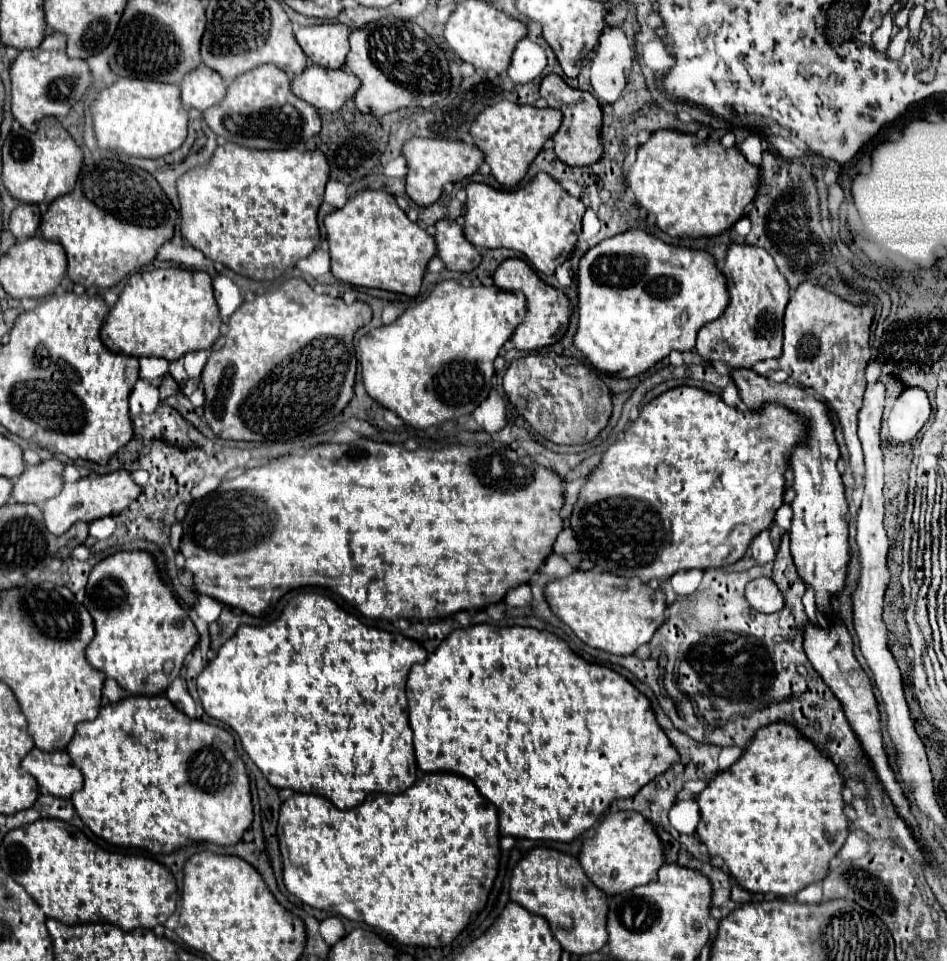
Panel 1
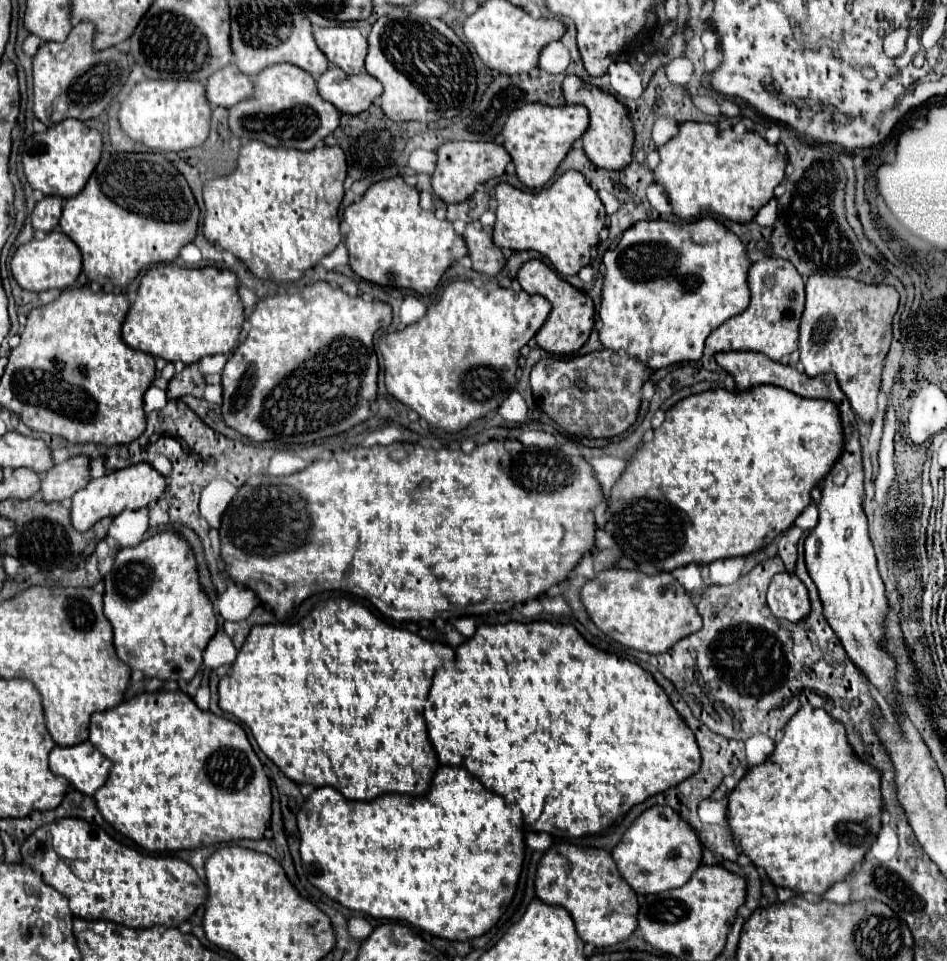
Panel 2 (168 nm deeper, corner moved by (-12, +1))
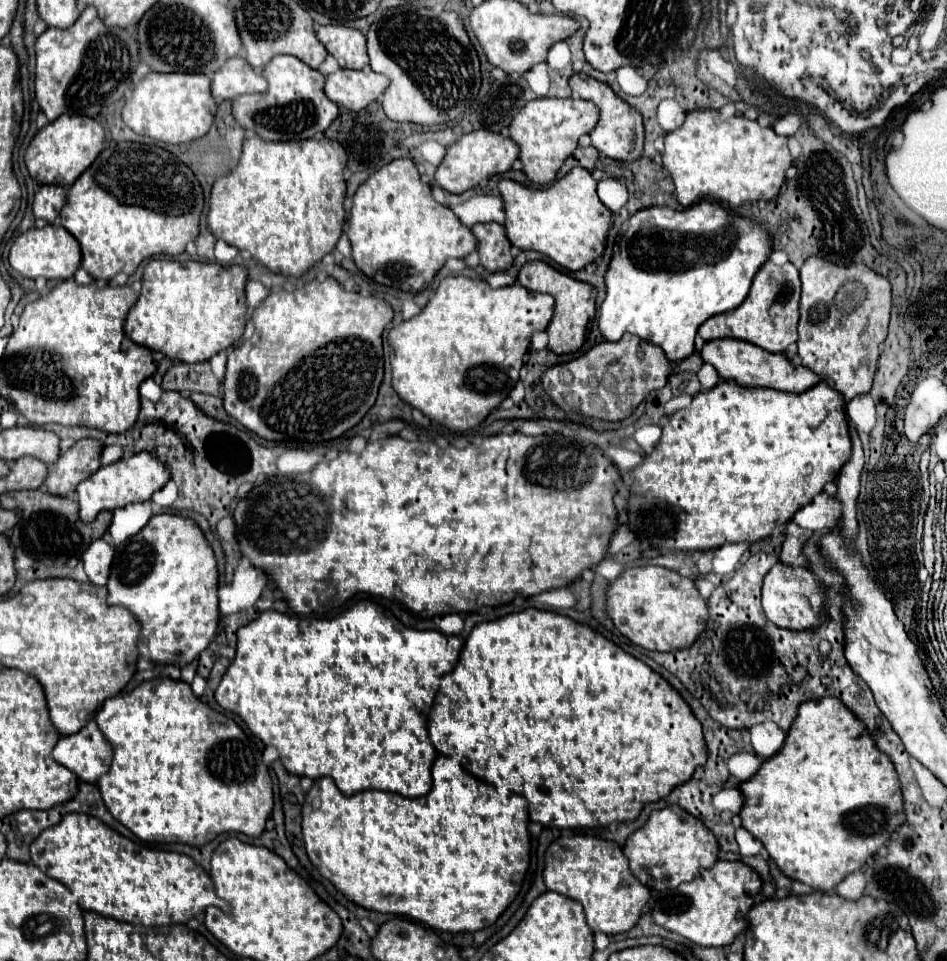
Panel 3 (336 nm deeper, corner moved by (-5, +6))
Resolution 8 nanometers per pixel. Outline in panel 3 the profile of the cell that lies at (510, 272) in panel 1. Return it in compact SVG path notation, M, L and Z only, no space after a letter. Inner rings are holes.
M534 260L534 262L526 262L522 268L520 268L520 274L518 274L518 282L528 288L528 290L534 290L534 292L544 292L544 294L550 294L554 296L556 300L556 306L554 306L554 316L546 328L546 334L548 334L548 348L556 354L568 354L568 352L576 352L584 340L586 340L586 328L588 328L588 322L594 318L594 312L596 312L596 302L594 302L594 296L592 296L592 286L586 284L586 282L580 282L580 280L574 280L558 270L554 270L552 266L548 266L546 262L540 262L540 260Z

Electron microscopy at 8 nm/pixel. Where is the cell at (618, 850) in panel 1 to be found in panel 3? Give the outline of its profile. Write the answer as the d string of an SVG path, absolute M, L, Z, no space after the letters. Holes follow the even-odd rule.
M670 804L662 810L654 810L648 822L628 836L622 852L630 862L630 872L640 878L642 884L666 890L692 880L700 874L700 870L712 866L716 862L718 844L714 834L710 834L698 818L686 814L676 804Z

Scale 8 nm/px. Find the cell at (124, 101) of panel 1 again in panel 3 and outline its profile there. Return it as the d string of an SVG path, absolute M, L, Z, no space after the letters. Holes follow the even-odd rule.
M150 72L138 82L132 96L126 100L122 108L122 120L136 134L148 136L152 140L162 140L166 144L182 144L202 138L208 132L214 120L210 108L216 110L208 76Z

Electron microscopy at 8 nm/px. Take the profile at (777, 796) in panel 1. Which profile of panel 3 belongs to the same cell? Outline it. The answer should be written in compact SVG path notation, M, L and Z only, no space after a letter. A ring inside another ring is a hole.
M838 698L802 702L784 746L764 760L750 780L740 784L740 792L744 796L744 806L738 814L742 826L766 846L768 856L788 878L820 892L832 892L844 876L856 872L866 858L876 854L904 822L894 766L874 748L862 722L854 720L854 714L846 710Z

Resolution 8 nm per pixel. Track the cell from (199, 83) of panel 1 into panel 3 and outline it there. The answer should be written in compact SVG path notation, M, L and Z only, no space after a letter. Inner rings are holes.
M230 58L226 64L214 72L212 76L212 96L232 100L242 94L252 92L264 92L266 80L262 74L258 74L246 60L242 58Z

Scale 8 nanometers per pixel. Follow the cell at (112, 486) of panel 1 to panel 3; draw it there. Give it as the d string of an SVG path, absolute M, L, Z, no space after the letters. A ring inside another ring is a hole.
M140 452L140 454L130 456L128 460L122 458L110 466L102 466L96 474L92 474L88 480L78 484L78 488L76 488L78 506L80 506L80 522L84 522L84 524L92 522L102 510L114 510L114 508L126 506L130 502L150 500L150 496L156 490L160 490L168 480L170 480L168 470L150 452Z

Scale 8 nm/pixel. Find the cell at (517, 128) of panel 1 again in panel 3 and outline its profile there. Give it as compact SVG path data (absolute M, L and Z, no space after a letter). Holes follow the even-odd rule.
M536 98L520 108L510 122L510 138L518 144L522 172L534 184L548 184L554 180L562 162L578 146L578 138L588 134L598 122L598 108L582 98Z

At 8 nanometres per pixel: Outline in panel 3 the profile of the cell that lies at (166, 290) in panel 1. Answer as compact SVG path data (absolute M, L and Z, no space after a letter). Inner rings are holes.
M150 260L138 302L130 308L124 324L126 336L150 350L180 362L204 362L230 348L244 334L244 284L246 266Z

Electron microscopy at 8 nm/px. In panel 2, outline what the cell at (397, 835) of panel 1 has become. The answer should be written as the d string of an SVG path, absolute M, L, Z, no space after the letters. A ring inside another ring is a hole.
M439 767L439 771L433 777L431 789L423 797L411 797L411 795L381 795L373 801L349 801L345 799L337 789L333 787L319 787L309 799L303 811L297 815L297 825L301 831L301 859L303 859L303 869L311 885L319 887L325 895L331 899L337 899L349 909L363 911L375 919L403 919L427 933L445 937L445 939L469 939L469 937L481 937L487 933L501 917L501 911L505 905L511 903L517 881L523 869L523 859L525 859L525 827L521 821L521 809L517 805L507 805L501 795L485 789L467 769L461 767ZM341 839L347 839L349 845L341 845Z

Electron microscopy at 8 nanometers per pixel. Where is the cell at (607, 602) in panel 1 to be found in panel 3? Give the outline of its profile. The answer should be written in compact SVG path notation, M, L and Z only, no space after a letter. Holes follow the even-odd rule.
M662 566L622 570L606 590L606 614L628 640L658 652L670 652L692 644L708 620L706 600L698 594L694 582Z

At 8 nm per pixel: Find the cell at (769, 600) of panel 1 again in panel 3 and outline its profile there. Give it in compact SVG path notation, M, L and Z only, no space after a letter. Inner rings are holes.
M778 562L764 578L764 586L762 586L764 614L780 628L806 630L818 626L822 622L822 602L824 602L824 594L820 590L820 584L814 578L814 574L806 568L786 566Z

